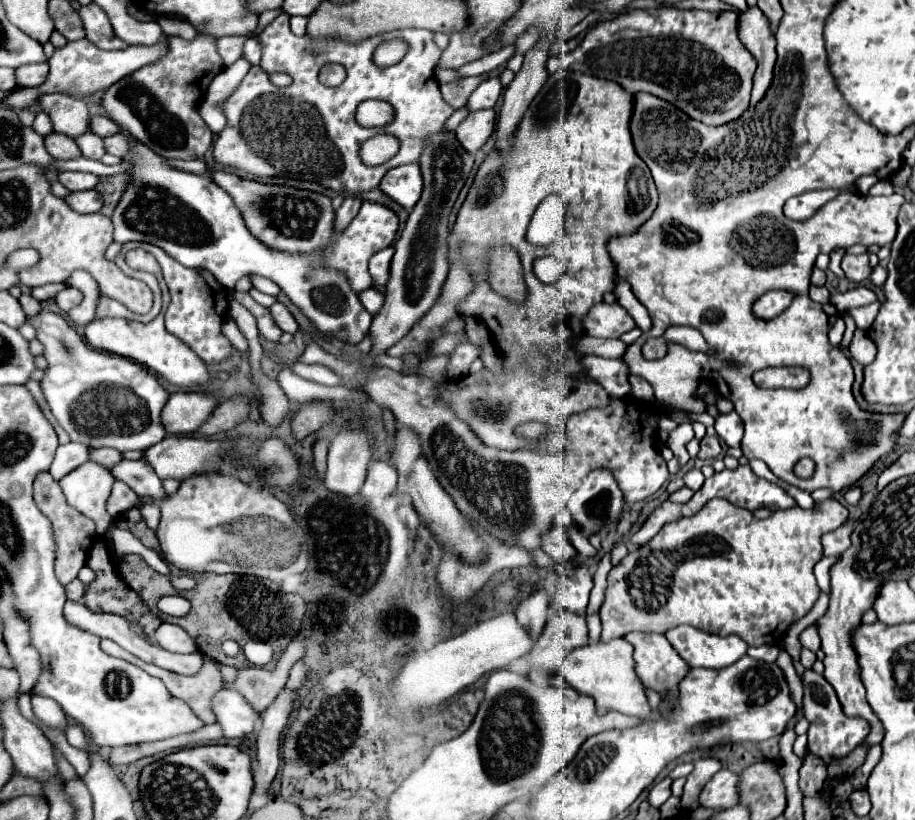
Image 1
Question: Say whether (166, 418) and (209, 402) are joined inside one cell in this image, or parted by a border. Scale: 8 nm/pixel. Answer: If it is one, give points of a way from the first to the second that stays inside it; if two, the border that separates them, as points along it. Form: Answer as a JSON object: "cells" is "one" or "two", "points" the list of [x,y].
{"cells":"one","points":[[188,416]]}

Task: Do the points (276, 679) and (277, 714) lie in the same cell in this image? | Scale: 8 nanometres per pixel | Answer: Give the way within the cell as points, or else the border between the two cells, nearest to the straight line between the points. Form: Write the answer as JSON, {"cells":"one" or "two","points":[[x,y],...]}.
{"cells":"two","points":[[261,716],[264,714],[264,711],[268,710],[268,707],[272,706],[272,703],[275,703],[278,695],[284,690],[292,667]]}

